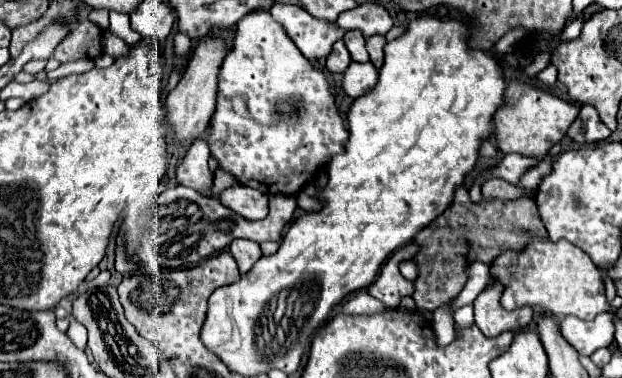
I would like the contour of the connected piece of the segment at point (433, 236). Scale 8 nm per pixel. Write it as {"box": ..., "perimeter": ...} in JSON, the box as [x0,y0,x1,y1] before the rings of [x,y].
{"box":[413,185,547,311],"perimeter":[[[459,185],[455,189],[453,203],[413,237],[413,243],[419,247],[413,257],[419,271],[417,279],[413,281],[413,299],[417,307],[435,311],[449,303],[467,283],[471,263],[489,263],[503,249],[521,249],[525,245],[525,237],[521,235],[525,233],[547,239],[547,231],[539,219],[537,205],[531,195],[521,195],[513,201],[493,197],[491,201],[481,199],[479,203],[473,203],[467,187]]]}

